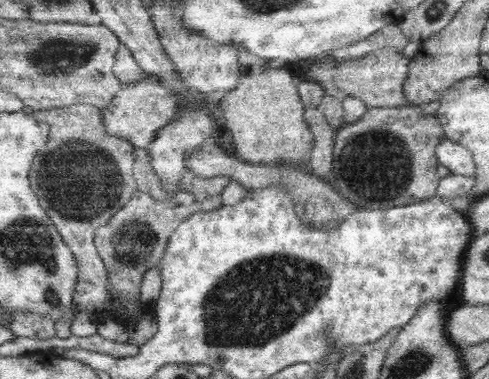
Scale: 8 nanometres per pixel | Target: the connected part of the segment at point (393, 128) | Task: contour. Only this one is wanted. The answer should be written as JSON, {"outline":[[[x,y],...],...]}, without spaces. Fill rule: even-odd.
{"outline":[[[406,106],[390,108],[368,108],[360,120],[357,120],[352,124],[343,124],[343,126],[338,129],[338,134],[335,136],[333,150],[333,171],[336,190],[344,199],[352,202],[358,208],[370,210],[388,209],[413,204],[420,200],[428,200],[428,198],[432,198],[432,196],[437,194],[439,180],[441,179],[436,173],[439,162],[435,153],[435,148],[439,143],[439,140],[442,140],[444,137],[444,127],[440,124],[438,117],[436,117],[436,115],[428,115],[424,113],[420,107]]]}

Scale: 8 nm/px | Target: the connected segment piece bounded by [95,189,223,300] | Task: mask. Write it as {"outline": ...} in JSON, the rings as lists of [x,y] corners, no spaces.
{"outline":[[[137,190],[128,203],[114,214],[108,224],[95,233],[97,251],[104,261],[109,279],[109,290],[119,298],[141,298],[140,286],[147,271],[159,265],[167,250],[170,236],[192,214],[221,208],[222,197],[212,196],[198,203],[190,190],[180,190],[168,200],[154,200],[149,194]]]}

